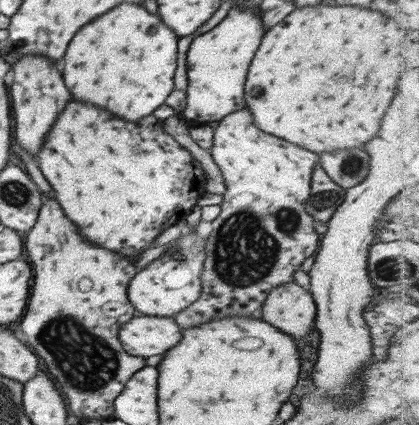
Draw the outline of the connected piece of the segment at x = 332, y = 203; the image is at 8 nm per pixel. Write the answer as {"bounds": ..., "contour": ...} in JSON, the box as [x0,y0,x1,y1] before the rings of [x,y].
{"bounds":[304,163,346,224],"contour":[[[319,163],[313,167],[309,190],[310,197],[304,203],[304,210],[314,220],[325,224],[332,212],[342,202],[346,190],[338,187],[336,183],[332,183]]]}

